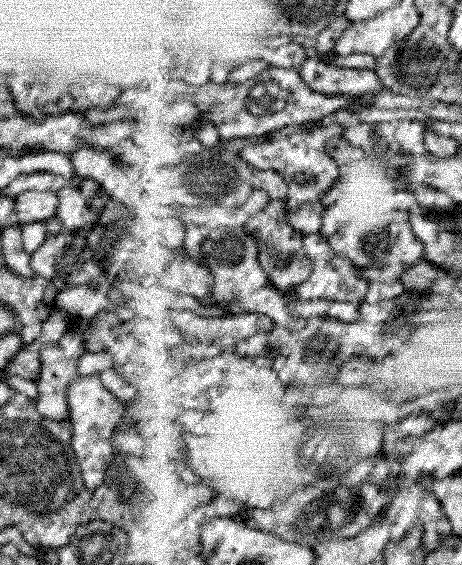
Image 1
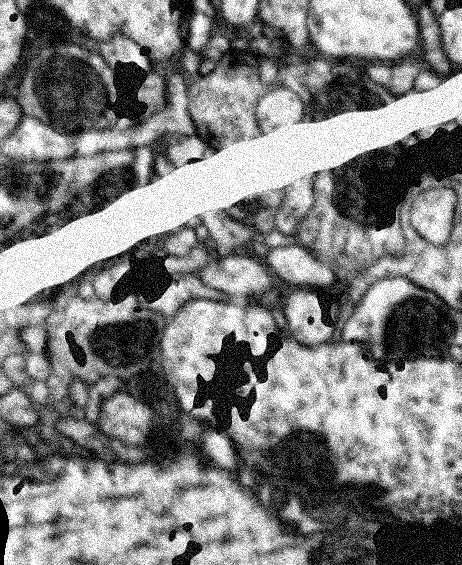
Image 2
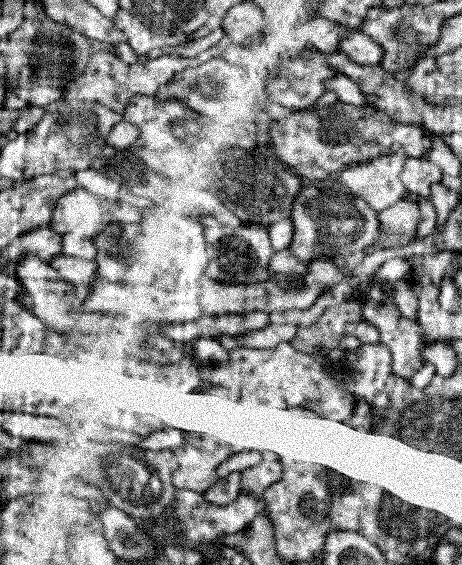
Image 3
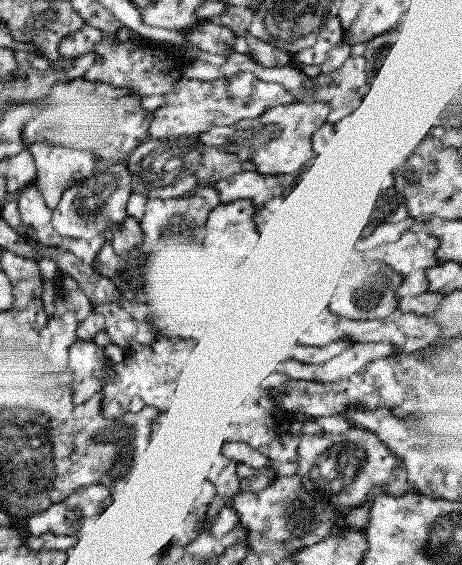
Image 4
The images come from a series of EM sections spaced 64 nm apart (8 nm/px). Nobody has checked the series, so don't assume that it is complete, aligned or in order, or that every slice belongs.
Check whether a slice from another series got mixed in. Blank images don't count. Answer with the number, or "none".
2

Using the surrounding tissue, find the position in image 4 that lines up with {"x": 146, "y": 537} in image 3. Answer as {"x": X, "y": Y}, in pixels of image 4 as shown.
{"x": 325, "y": 527}

